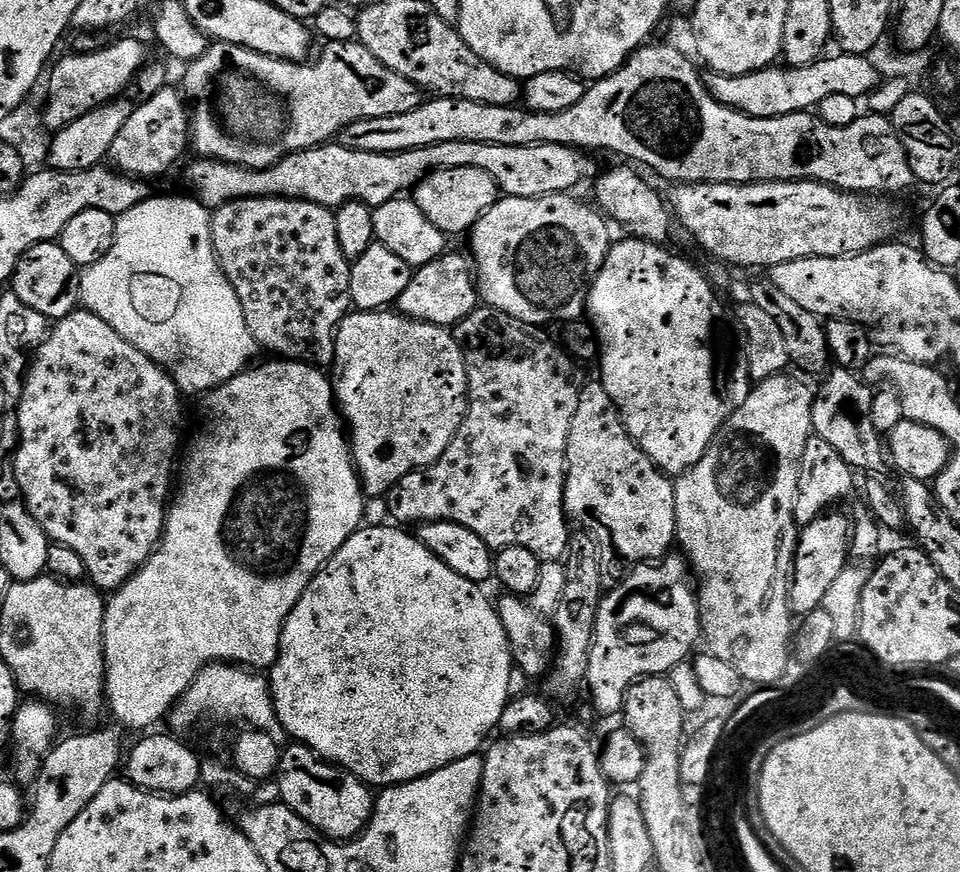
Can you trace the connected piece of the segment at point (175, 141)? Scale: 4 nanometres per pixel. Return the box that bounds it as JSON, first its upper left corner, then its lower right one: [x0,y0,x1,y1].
[108,86,190,178]

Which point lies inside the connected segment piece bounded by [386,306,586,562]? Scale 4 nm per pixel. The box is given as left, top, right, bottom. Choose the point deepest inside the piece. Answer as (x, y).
(504, 475)

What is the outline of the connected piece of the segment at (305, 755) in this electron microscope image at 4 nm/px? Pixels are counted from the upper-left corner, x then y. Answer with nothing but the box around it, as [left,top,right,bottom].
[278,742,373,840]

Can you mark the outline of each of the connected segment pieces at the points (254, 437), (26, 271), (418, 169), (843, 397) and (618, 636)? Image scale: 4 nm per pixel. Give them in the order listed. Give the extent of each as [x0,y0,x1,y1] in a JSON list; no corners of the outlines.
[[104,358,366,732],[10,240,80,322],[188,142,592,210],[812,366,886,471],[590,554,701,715]]

